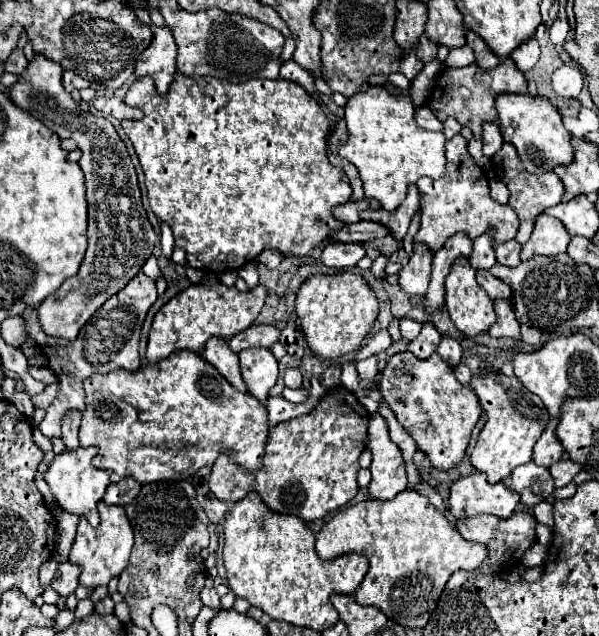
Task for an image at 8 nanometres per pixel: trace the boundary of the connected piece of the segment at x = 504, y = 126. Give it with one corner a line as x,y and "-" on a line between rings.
500,93
496,97
498,109
498,125
504,141
512,143
522,159
522,165
530,173
552,171
560,163
570,163
574,157
574,149
570,145
570,133
562,125
562,117
558,109
540,95
516,95
516,93

